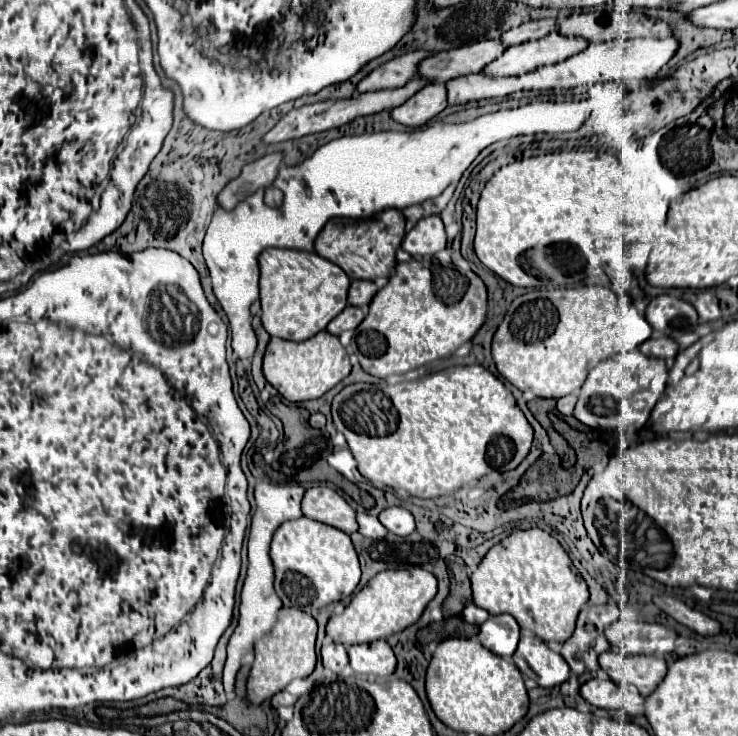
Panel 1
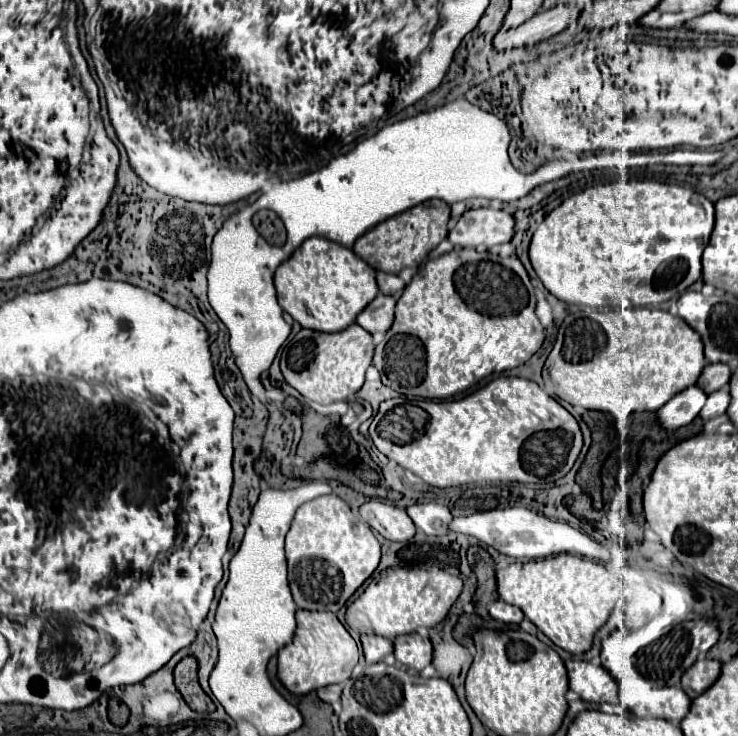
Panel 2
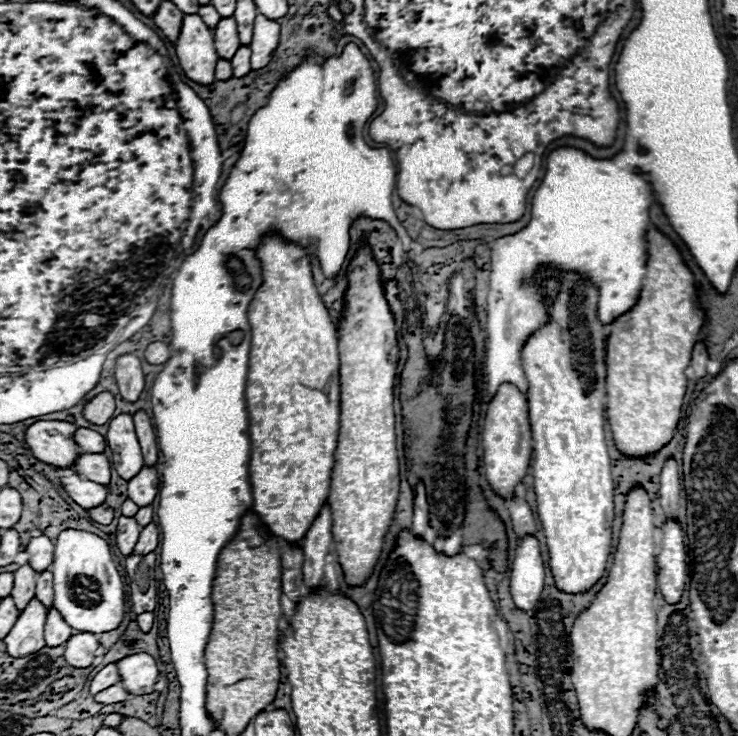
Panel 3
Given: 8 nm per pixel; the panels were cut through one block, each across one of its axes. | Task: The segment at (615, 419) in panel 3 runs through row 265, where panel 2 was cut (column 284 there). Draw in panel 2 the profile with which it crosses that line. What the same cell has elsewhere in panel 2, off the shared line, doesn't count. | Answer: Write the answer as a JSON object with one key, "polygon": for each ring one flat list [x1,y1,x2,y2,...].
{"polygon":[[296,612,296,634,294,640,278,652,278,678,292,694,308,694,322,686,342,684,350,678,358,664,360,650,348,630,340,624,332,612]]}

